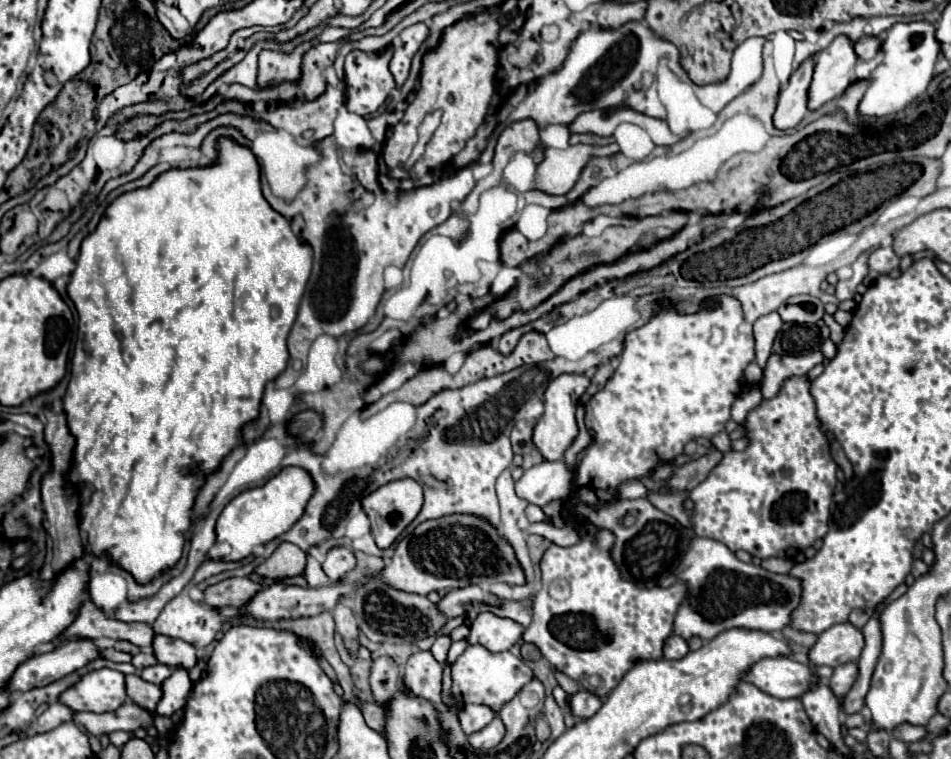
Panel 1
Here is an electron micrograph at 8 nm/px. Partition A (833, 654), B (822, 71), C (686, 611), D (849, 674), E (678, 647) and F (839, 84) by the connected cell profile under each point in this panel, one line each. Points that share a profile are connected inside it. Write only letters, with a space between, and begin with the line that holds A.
A
B F
C
D
E

